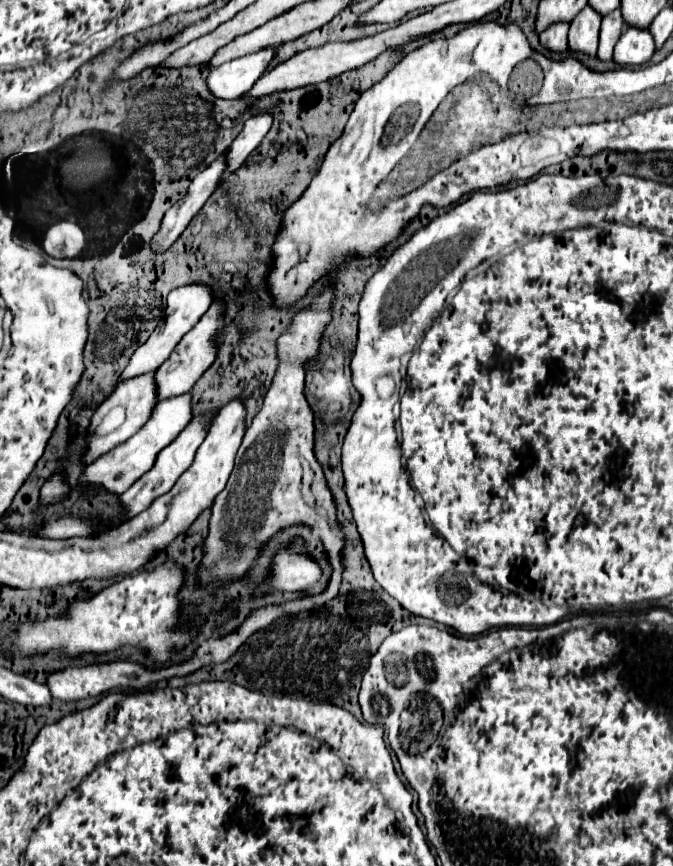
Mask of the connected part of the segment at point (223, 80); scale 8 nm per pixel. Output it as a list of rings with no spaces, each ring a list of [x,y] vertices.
[[[266,48],[264,52],[236,58],[230,60],[228,64],[222,64],[220,68],[212,68],[206,78],[210,94],[222,100],[232,100],[242,96],[264,74],[266,66],[274,58],[274,52],[276,48]]]

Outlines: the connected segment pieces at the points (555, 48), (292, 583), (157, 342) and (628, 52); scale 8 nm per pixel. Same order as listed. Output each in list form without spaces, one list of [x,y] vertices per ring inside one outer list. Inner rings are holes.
[[[554,24],[552,28],[542,32],[540,44],[542,48],[552,50],[552,52],[566,52],[568,50],[566,34],[568,34],[568,24]]]
[[[294,542],[286,548],[280,548],[276,554],[268,586],[286,592],[300,592],[318,582],[320,574],[322,570],[306,556],[304,544]]]
[[[188,284],[188,286],[172,290],[170,296],[168,296],[168,306],[166,306],[164,318],[160,320],[160,324],[156,326],[152,336],[146,340],[146,344],[142,344],[132,354],[132,358],[130,358],[128,366],[124,368],[124,372],[120,374],[118,382],[124,382],[124,380],[130,380],[130,378],[136,378],[136,376],[142,376],[142,374],[158,370],[168,360],[170,352],[182,340],[182,336],[186,332],[190,332],[190,328],[194,328],[194,324],[204,316],[204,312],[210,308],[210,304],[212,304],[212,290],[204,288],[204,284]]]
[[[626,26],[616,48],[614,48],[614,62],[616,64],[630,64],[642,66],[654,54],[654,40],[648,30]]]

